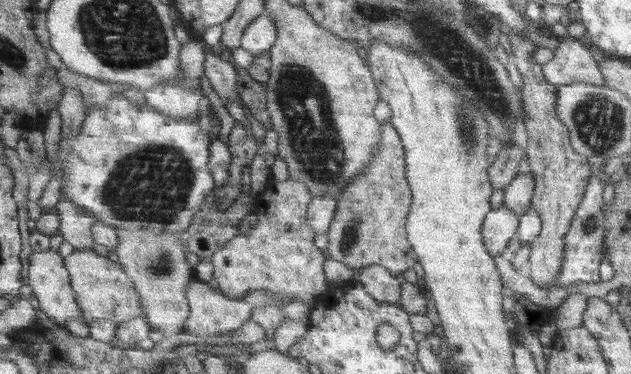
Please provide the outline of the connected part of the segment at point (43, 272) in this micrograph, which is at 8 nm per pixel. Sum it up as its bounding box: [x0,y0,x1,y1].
[29,250,83,326]

